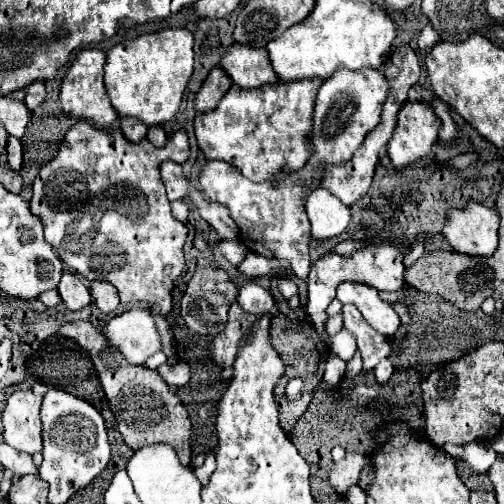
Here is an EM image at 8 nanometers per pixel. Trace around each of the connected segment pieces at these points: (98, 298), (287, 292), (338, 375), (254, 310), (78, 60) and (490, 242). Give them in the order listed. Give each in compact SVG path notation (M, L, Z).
M94 280L90 282L90 294L92 294L92 300L94 304L104 312L104 314L110 314L110 312L116 312L118 306L120 306L120 298L118 298L118 292L116 288L106 282L106 280Z
M276 276L276 284L278 284L278 290L280 294L288 300L290 296L296 294L296 284L290 280L290 278L284 278L284 276Z
M331 353L326 358L326 368L323 380L328 386L336 386L342 380L346 371L346 362L341 360L337 355Z
M246 282L238 290L238 304L244 308L244 312L250 312L254 316L262 316L272 308L274 298L262 286L258 286L254 282Z
M88 48L88 50L80 50L78 56L74 58L72 66L68 68L62 86L60 86L60 106L64 110L64 114L72 116L72 118L82 118L88 120L90 124L98 126L98 128L108 128L118 116L110 104L110 98L106 94L102 76L104 76L104 62L106 62L106 54L102 50L96 48Z
M472 204L472 208L462 208L460 212L448 212L448 220L444 222L444 238L448 244L462 254L472 256L492 256L498 244L498 212L490 210L482 204Z

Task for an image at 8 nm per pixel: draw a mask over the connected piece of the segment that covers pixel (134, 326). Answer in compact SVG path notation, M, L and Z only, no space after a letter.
M134 308L114 316L104 326L104 336L130 364L144 364L148 356L160 350L154 320L144 308Z

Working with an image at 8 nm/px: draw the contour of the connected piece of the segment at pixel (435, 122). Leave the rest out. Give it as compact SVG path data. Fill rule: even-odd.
M406 100L398 112L394 136L388 142L392 166L404 168L430 154L438 140L440 118L434 116L430 104Z

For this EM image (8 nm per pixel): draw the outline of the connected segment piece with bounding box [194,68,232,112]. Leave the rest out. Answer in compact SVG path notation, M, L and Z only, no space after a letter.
M212 68L208 78L202 82L200 90L196 92L196 98L194 98L196 112L208 112L216 108L216 104L220 102L220 98L230 86L232 86L230 78L220 68Z

